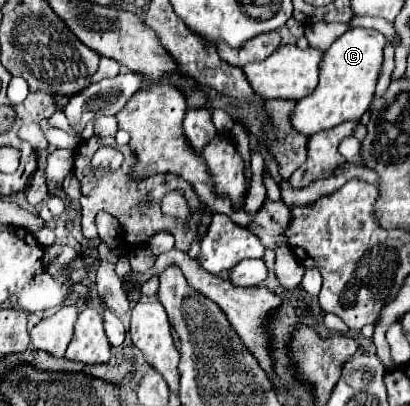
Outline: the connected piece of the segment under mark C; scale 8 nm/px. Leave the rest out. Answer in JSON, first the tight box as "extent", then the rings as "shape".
{"extent":[289,28,389,136],"shape":[[[349,28],[341,38],[337,38],[321,58],[317,88],[295,104],[289,118],[291,126],[299,134],[313,136],[335,128],[341,122],[359,120],[371,104],[377,76],[381,72],[385,44],[389,44],[385,36],[369,28]]]}

